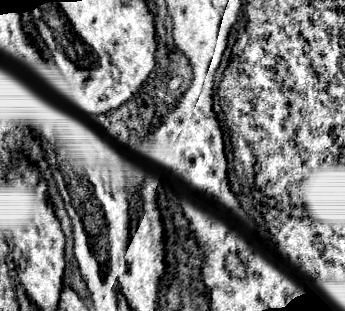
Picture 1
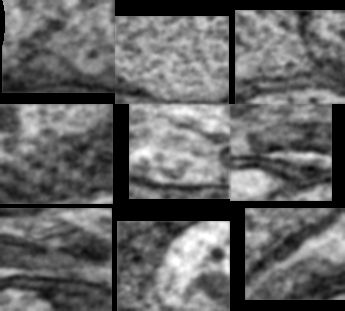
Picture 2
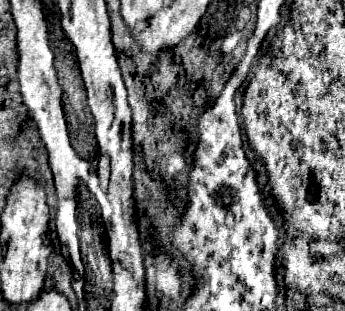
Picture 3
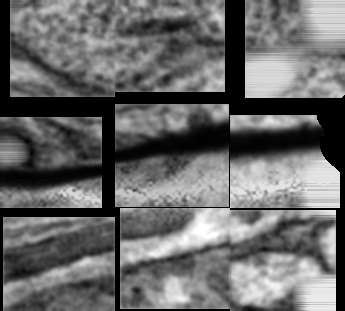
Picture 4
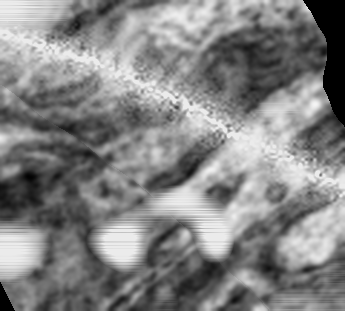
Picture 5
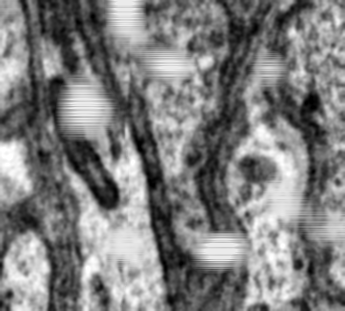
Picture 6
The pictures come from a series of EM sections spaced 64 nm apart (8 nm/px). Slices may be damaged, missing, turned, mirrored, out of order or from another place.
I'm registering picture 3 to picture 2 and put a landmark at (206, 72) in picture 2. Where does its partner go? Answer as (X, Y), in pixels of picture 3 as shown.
(266, 107)

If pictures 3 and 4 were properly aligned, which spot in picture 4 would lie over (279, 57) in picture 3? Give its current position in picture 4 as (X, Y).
(72, 68)

